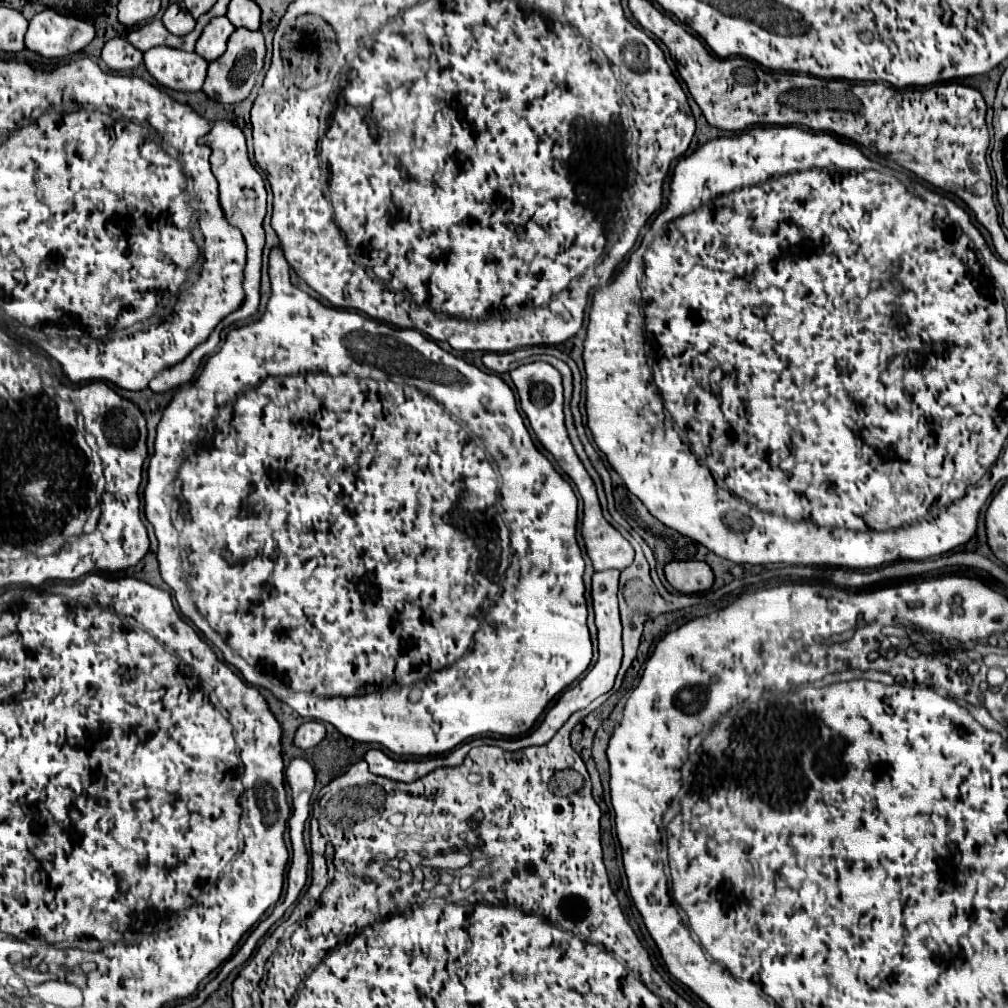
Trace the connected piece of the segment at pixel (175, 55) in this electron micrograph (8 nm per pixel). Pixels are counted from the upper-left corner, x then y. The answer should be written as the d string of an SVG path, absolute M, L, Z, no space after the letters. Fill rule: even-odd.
M153 47L145 53L147 71L163 85L175 91L199 91L207 75L207 61L195 51L187 53L173 47Z

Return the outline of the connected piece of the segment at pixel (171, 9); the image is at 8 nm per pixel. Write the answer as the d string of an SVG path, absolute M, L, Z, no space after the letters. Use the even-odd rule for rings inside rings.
M171 3L165 13L163 13L163 25L167 27L167 31L171 31L173 35L187 35L193 31L195 27L195 19L191 19L189 11L183 9L177 3Z

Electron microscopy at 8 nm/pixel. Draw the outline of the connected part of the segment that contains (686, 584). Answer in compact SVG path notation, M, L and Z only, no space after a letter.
M673 561L665 565L667 581L681 593L705 593L713 587L715 575L703 561Z

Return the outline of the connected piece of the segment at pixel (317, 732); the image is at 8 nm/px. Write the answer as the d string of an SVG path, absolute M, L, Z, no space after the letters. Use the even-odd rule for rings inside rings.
M307 721L303 723L299 729L297 729L297 735L295 735L295 745L301 747L301 749L309 749L309 747L315 747L319 745L327 735L327 729L323 723L319 721Z

